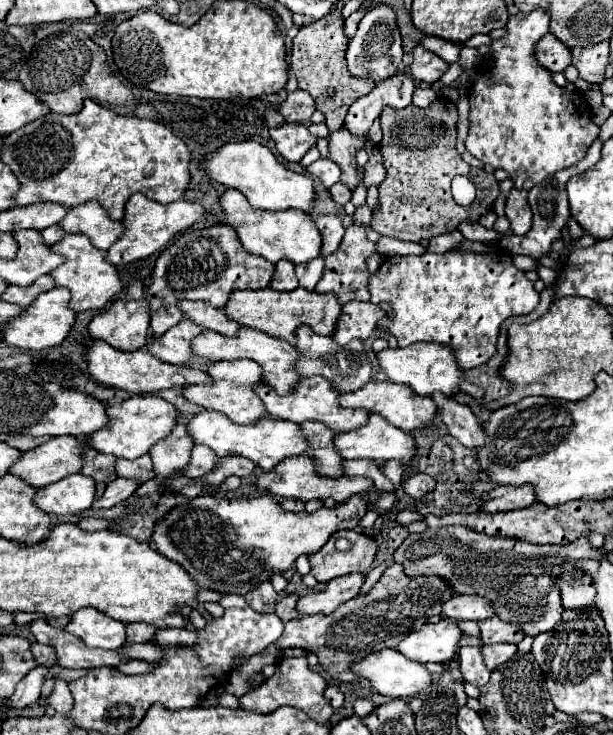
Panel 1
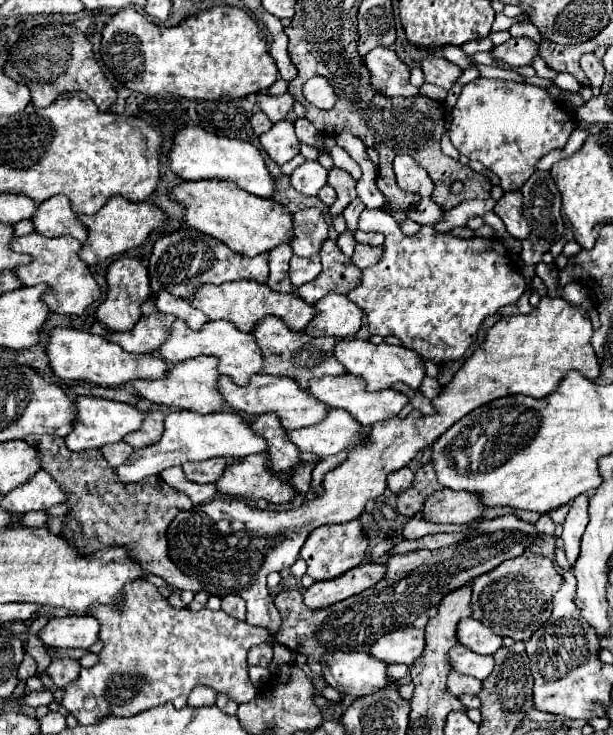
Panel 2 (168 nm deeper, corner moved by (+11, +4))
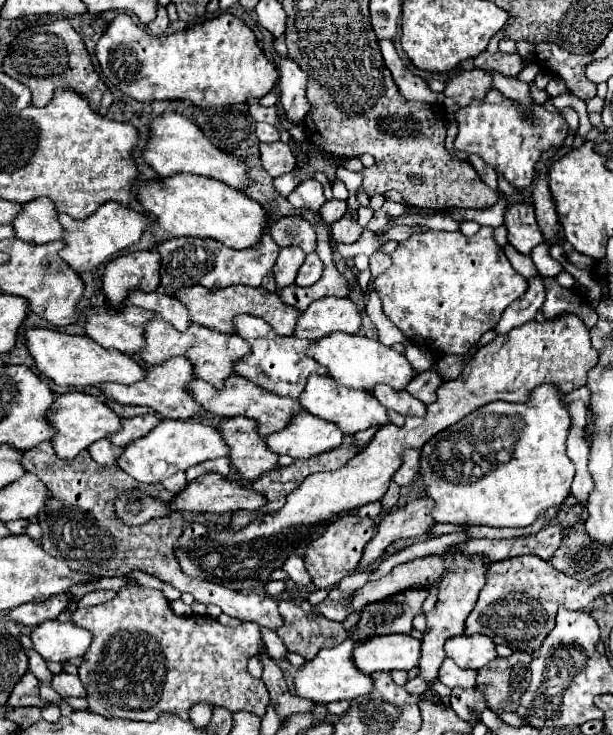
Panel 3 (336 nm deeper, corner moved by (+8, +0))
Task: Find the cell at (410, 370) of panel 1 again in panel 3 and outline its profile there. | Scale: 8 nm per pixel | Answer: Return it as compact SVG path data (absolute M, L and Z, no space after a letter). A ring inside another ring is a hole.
M331 333L325 339L315 341L307 349L307 355L311 355L315 361L327 367L329 375L337 383L351 389L373 389L379 383L389 385L393 389L405 389L413 379L413 367L403 353L397 353L391 347L385 347L379 341L373 341L363 335Z

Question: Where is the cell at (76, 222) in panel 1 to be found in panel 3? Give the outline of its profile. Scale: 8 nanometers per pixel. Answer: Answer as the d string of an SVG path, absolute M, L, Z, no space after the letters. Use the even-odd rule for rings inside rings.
M47 197L23 205L23 211L11 225L15 227L15 235L27 243L49 243L63 239L63 225L57 221L55 203Z

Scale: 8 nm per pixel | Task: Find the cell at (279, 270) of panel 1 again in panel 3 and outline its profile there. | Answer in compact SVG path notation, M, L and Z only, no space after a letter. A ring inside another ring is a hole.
M299 247L281 249L281 253L279 253L277 261L275 261L275 267L273 267L275 281L277 281L277 293L283 287L295 283L295 275L297 275L301 263L303 263L303 257L305 257L305 253Z

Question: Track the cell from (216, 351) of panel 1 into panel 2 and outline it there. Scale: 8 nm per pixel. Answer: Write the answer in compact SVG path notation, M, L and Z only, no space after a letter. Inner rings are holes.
M176 319L170 329L170 337L158 347L158 353L168 363L178 363L186 359L194 359L198 355L212 355L218 359L218 373L228 375L238 385L248 385L250 375L260 373L262 367L262 351L256 347L252 333L242 333L228 321L208 321L200 331L192 331L184 321Z

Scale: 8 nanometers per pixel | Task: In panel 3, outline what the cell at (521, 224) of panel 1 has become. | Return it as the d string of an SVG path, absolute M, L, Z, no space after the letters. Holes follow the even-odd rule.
M511 203L505 211L505 227L509 231L509 243L523 255L543 243L543 233L535 221L535 207L531 203Z

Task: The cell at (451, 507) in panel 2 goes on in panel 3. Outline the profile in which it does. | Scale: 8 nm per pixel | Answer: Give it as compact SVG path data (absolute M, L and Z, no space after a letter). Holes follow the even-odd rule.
M423 497L413 499L405 507L383 515L377 523L375 537L365 547L359 567L375 563L383 555L387 545L391 545L397 539L425 537L435 525L435 519L431 519L431 507L433 507L431 499Z

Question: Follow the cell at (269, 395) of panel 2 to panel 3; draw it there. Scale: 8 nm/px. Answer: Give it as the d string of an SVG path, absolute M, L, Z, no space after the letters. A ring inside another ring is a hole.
M231 375L225 381L225 387L221 391L215 389L211 383L197 379L197 381L191 383L189 393L203 405L203 409L207 409L207 411L211 411L211 413L215 413L219 417L237 417L237 415L243 415L243 417L251 417L251 419L259 421L259 435L261 437L281 431L303 409L301 403L297 403L297 399L281 397L281 395L275 395L271 391L265 391L259 385L247 381L241 375Z

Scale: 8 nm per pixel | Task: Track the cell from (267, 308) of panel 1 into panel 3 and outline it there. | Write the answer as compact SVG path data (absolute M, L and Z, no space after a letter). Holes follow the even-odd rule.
M193 285L193 287L177 291L175 297L189 309L193 323L217 329L221 333L233 333L233 319L241 313L247 313L247 315L265 319L277 335L293 335L295 323L303 315L303 311L293 309L291 305L285 305L277 293L269 293L269 291L263 291L261 287L255 289L255 287L247 287L247 285L233 285L233 287L225 287L225 289L215 289L215 291L211 291L203 285Z

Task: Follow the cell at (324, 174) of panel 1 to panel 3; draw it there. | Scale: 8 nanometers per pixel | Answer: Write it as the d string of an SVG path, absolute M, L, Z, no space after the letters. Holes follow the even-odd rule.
M315 179L301 181L287 199L293 207L299 207L299 209L305 207L305 209L311 209L311 211L319 211L319 207L325 203L323 185Z

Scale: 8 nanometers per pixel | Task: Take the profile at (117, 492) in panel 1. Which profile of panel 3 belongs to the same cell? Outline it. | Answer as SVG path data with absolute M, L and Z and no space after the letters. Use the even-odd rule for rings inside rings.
M161 419L161 423L149 435L125 447L125 453L119 459L119 467L139 483L149 485L149 483L159 483L175 475L177 471L187 471L193 465L217 457L227 457L227 443L223 443L223 435L219 433L219 429L197 421Z

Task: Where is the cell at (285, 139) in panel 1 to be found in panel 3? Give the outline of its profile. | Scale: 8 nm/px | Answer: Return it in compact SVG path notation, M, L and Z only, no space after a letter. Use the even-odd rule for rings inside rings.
M275 141L275 143L261 143L259 147L261 151L261 163L263 169L271 175L271 177L279 177L283 173L289 173L295 169L295 157L291 153L291 147L283 141Z

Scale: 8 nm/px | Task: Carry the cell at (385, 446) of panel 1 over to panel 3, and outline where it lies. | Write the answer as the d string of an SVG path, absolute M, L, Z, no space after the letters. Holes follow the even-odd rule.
M299 411L295 419L279 433L265 437L267 447L279 455L291 455L293 459L307 459L341 447L345 433L307 411Z

